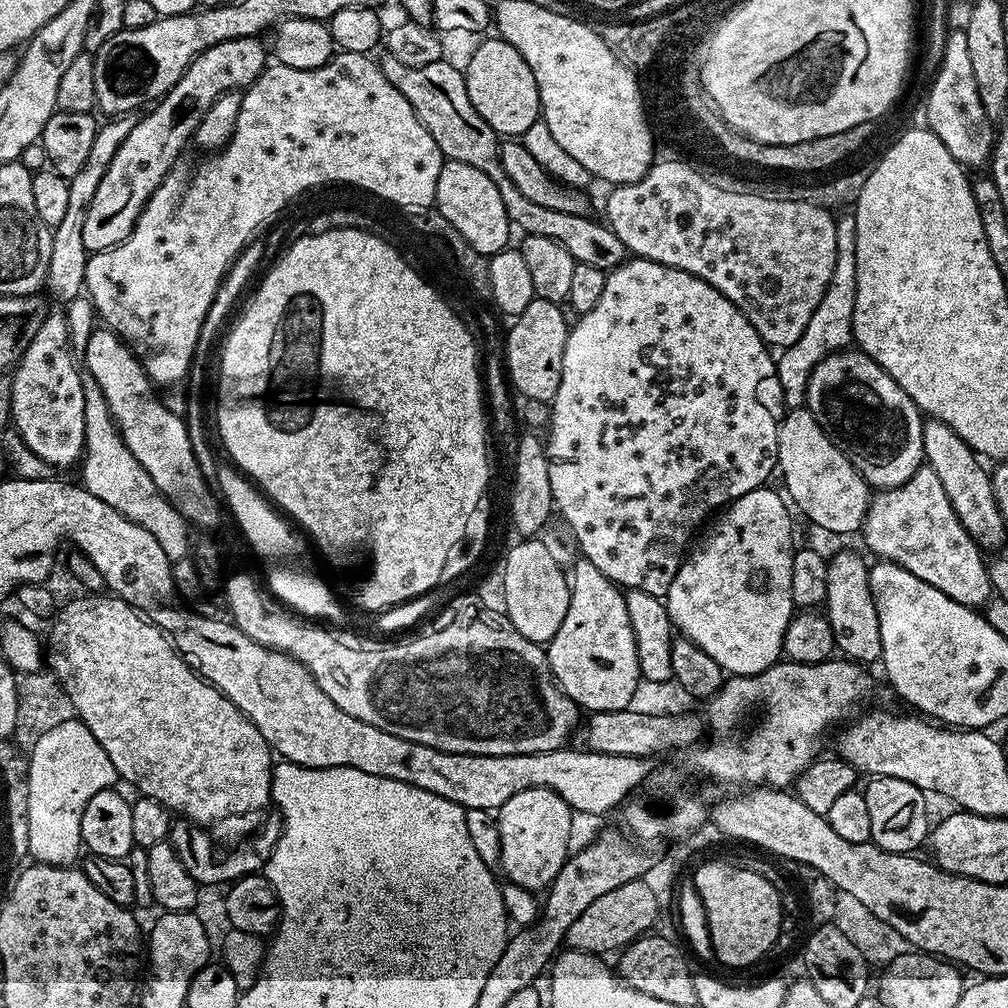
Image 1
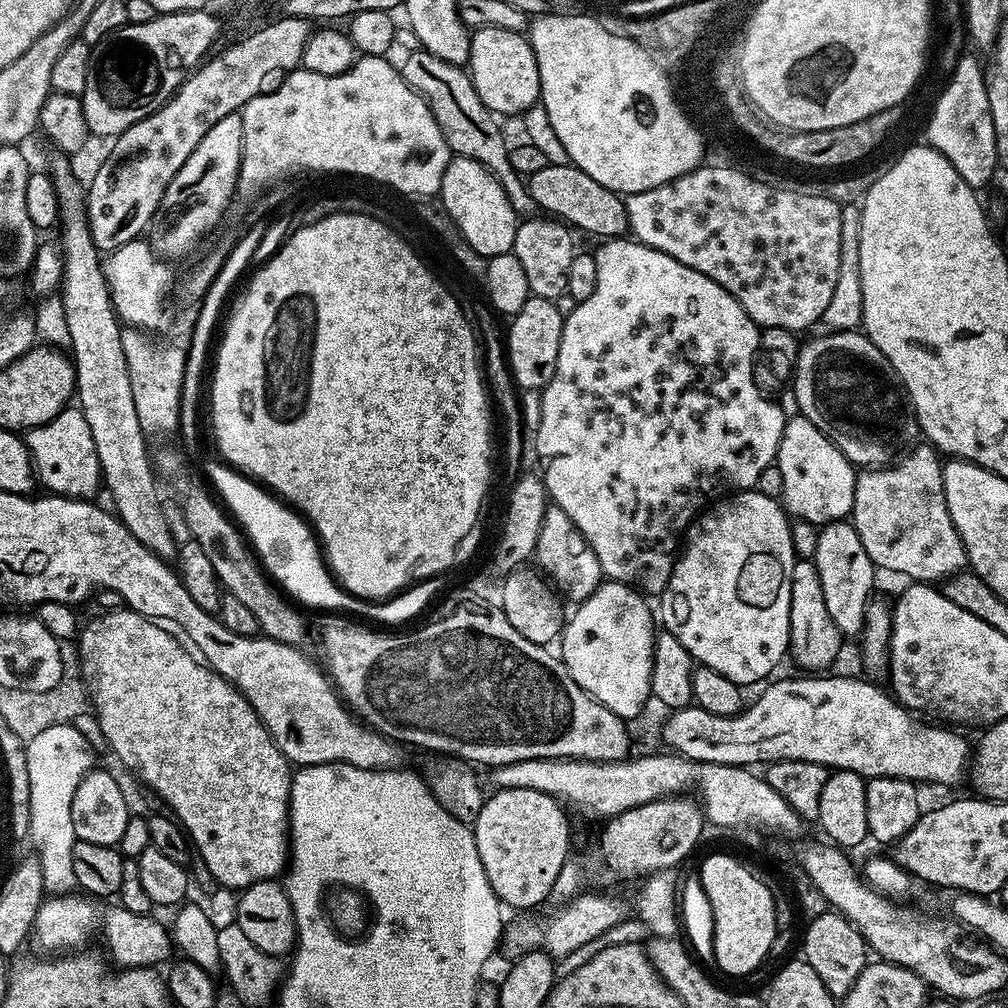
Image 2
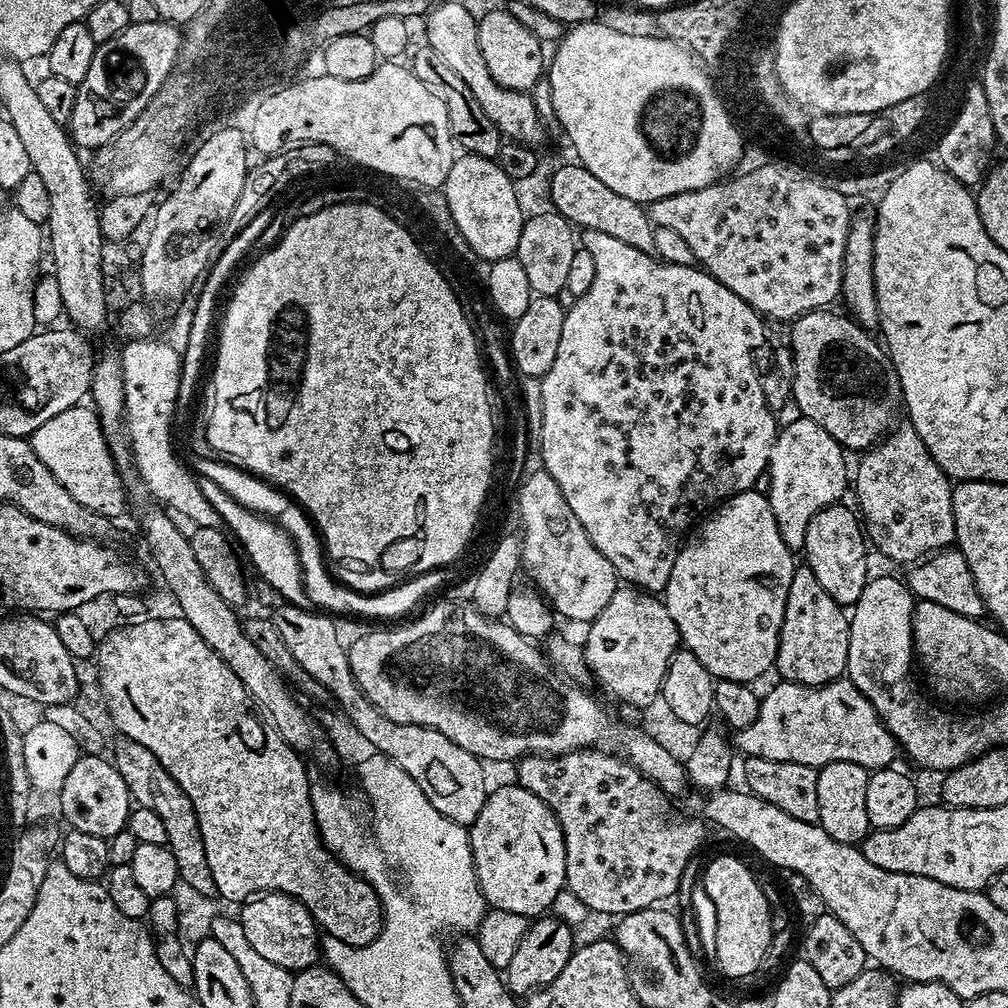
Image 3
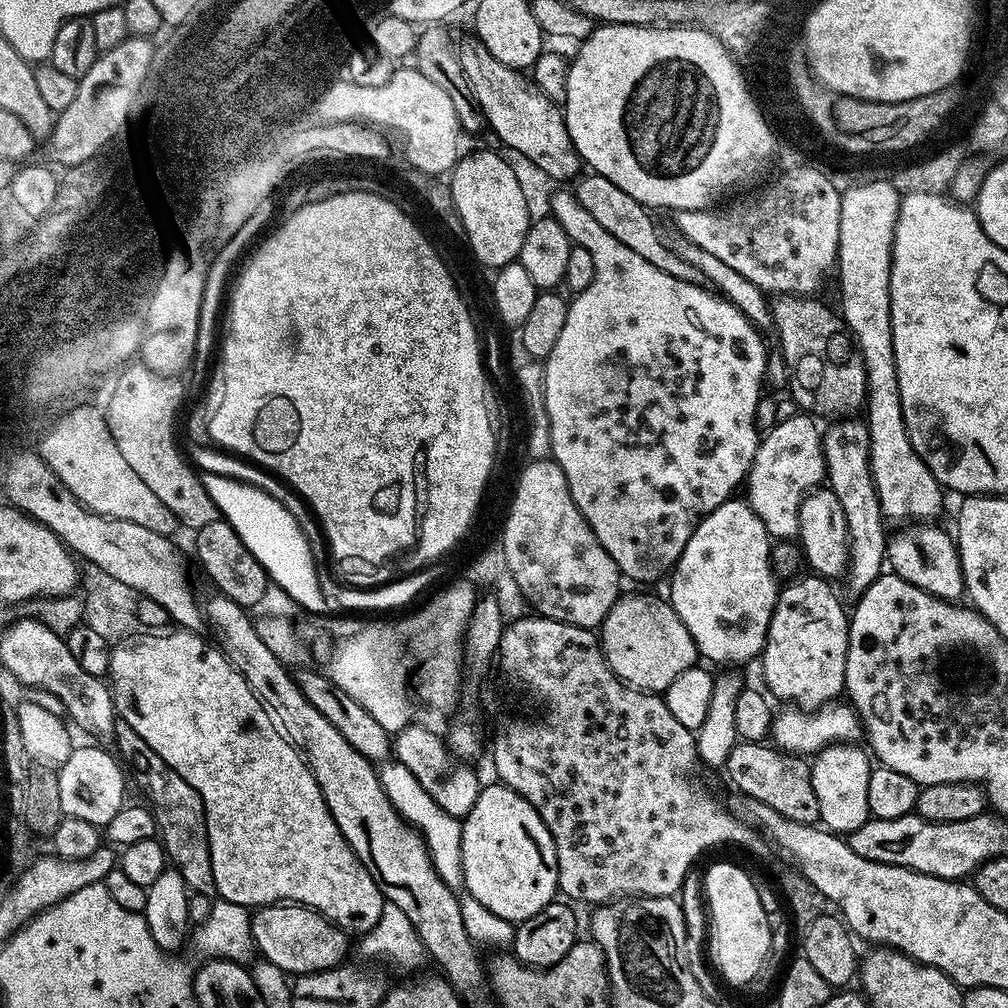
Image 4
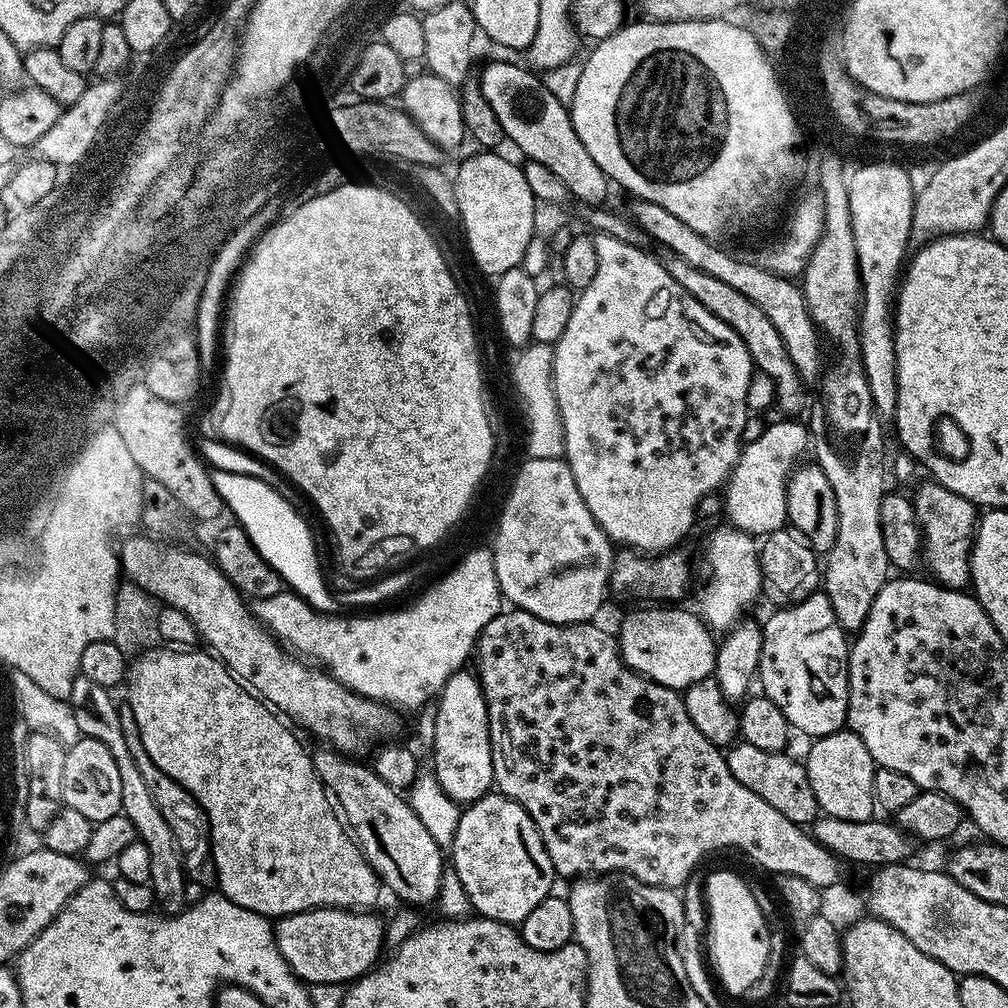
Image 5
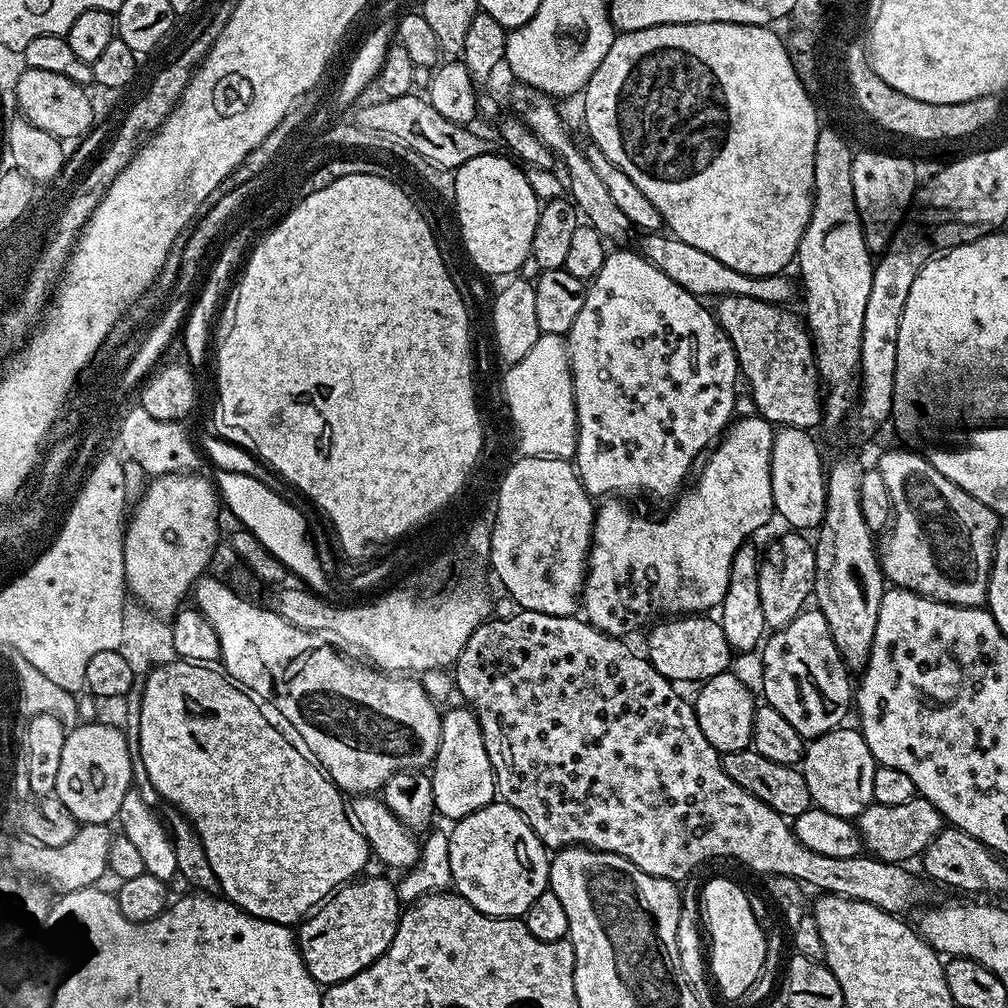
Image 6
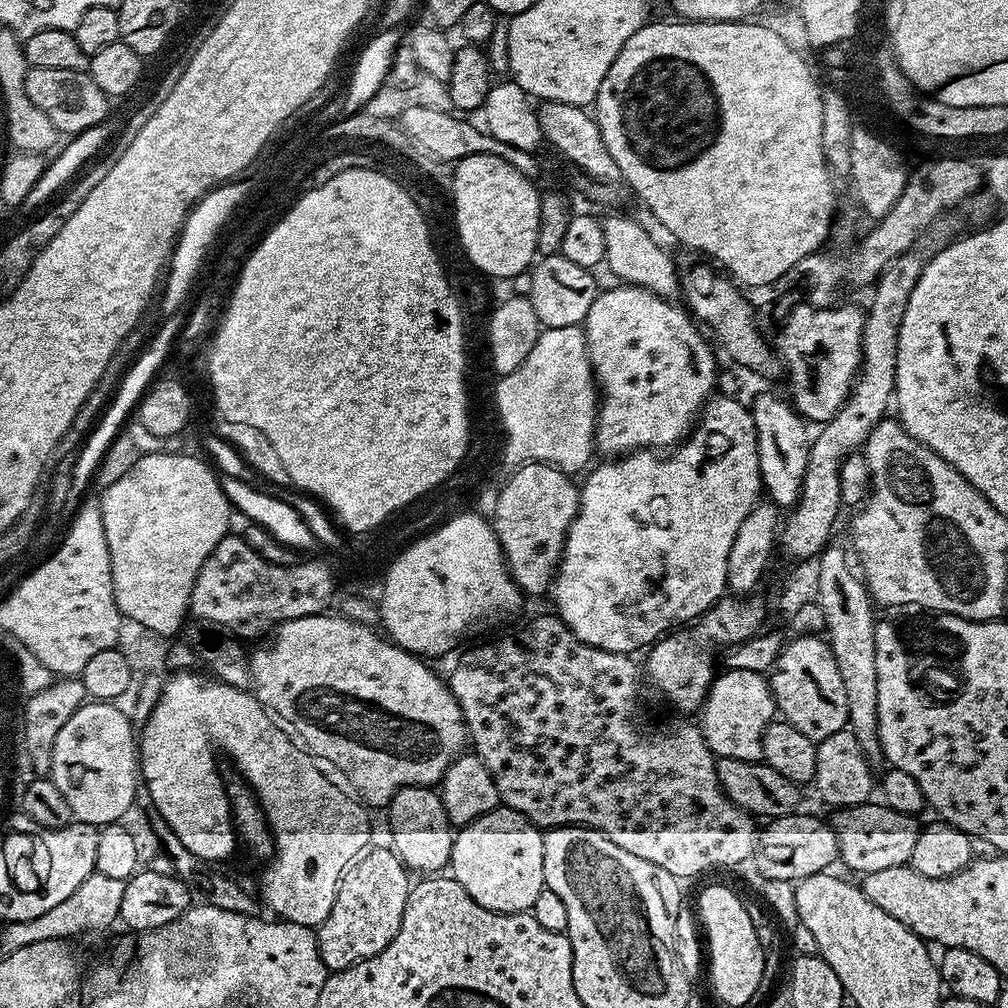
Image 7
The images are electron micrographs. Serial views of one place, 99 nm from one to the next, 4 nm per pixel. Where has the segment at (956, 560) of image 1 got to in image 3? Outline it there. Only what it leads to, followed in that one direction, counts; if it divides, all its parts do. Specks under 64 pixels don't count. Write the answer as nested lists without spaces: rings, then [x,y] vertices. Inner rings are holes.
[[[911,422],[903,423],[897,423],[883,439],[873,444],[871,448],[861,455],[864,457],[861,458],[860,465],[854,468],[854,488],[856,484],[856,500],[860,503],[858,512],[862,517],[863,531],[870,541],[871,547],[873,549],[876,547],[888,560],[897,560],[898,563],[904,564],[903,566],[912,566],[949,546],[955,545],[956,523],[954,522],[954,514],[952,513],[952,490],[954,484],[953,481],[948,479],[948,475],[938,466],[938,462],[934,462],[934,458],[930,458],[930,450],[926,446],[926,442],[922,442],[922,438],[918,438],[918,430],[914,430]]]

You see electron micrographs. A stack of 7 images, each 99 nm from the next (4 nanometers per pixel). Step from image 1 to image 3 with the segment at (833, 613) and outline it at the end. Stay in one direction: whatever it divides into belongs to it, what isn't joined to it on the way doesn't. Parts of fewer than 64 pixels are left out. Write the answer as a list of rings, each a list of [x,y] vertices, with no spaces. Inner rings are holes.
[[[842,502],[824,507],[810,520],[804,539],[803,553],[805,563],[822,588],[840,603],[841,607],[849,607],[861,597],[862,590],[870,579],[866,550],[868,542],[865,538],[859,515],[843,505]]]

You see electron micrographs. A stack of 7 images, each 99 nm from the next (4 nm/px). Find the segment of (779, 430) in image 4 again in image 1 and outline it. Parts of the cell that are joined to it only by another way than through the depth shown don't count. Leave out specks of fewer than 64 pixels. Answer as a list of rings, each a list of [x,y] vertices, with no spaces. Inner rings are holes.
[[[807,407],[793,408],[787,413],[788,417],[779,421],[778,454],[776,462],[779,475],[784,475],[784,488],[787,499],[800,507],[800,512],[812,524],[817,524],[824,532],[833,532],[836,536],[844,536],[847,532],[859,533],[864,526],[868,501],[870,499],[869,485],[864,483],[859,470],[846,458],[838,446],[818,426],[814,414],[810,414]]]

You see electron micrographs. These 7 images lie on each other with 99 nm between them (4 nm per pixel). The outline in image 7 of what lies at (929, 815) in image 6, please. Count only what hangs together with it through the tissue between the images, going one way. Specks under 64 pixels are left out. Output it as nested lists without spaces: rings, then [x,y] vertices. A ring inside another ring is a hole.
[[[882,802],[855,804],[852,808],[833,811],[830,816],[832,829],[840,843],[839,863],[852,872],[867,874],[874,870],[890,870],[890,866],[905,867],[914,854],[914,842],[922,830],[916,816],[907,816]]]

